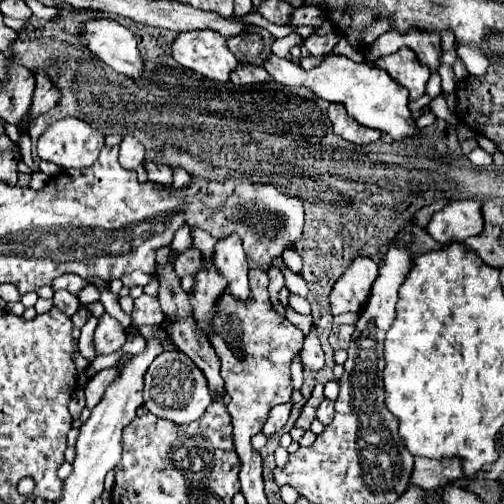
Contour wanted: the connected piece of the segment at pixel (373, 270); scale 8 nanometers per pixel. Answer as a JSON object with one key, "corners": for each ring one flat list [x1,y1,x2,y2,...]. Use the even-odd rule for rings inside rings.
{"corners":[[356,257,352,265,342,273,330,293,332,315,358,313,368,301,370,289,378,277,378,265,370,257]]}

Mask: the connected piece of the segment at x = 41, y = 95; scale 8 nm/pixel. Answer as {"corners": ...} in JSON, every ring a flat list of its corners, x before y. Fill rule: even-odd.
{"corners":[[42,69,36,71,36,93,34,93,34,101,32,101,28,113,18,123,20,133,28,133,28,127,40,115,48,113,54,105,58,105,58,101,60,101,60,89,50,81,50,77]]}

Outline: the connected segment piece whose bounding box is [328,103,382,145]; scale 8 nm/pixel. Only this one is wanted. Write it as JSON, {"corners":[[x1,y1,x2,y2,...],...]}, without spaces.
{"corners":[[330,103,328,115,330,115,330,121,332,121,334,133,340,135,342,139,354,143,354,145,368,145,368,143,374,143,374,141,378,141,380,135,382,135,382,133,376,131,376,129,364,129,364,125,352,121,352,117,348,117,344,105]]}

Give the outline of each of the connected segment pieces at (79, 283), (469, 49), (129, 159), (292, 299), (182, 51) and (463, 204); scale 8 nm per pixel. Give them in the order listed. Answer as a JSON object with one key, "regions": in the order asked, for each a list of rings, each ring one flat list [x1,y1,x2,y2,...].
{"regions":[[[60,275,60,277,56,277,52,281,52,289,54,291,66,289,66,291,70,291,70,293,76,295,82,287,86,287,86,281,82,277,78,277,78,275]],[[460,45,458,57,464,61,470,75,484,75,486,69,488,69,486,55,474,45]],[[126,135,120,143,120,165,124,169,136,169,142,163,144,163,144,145,134,135]],[[290,293,288,304,298,313,303,315,310,315,311,308,306,298,295,296]],[[212,31,180,33,172,43,172,57,182,67,192,69,192,71,200,73,202,77,208,77,208,79,218,81,218,83,228,83,230,81,230,71,238,65,236,57,226,47,226,39,220,33,212,33]],[[450,201,444,209,432,215,426,231,440,245,450,245,452,241,464,241,472,235,480,235,484,227,480,207,482,203,476,201]]]}

